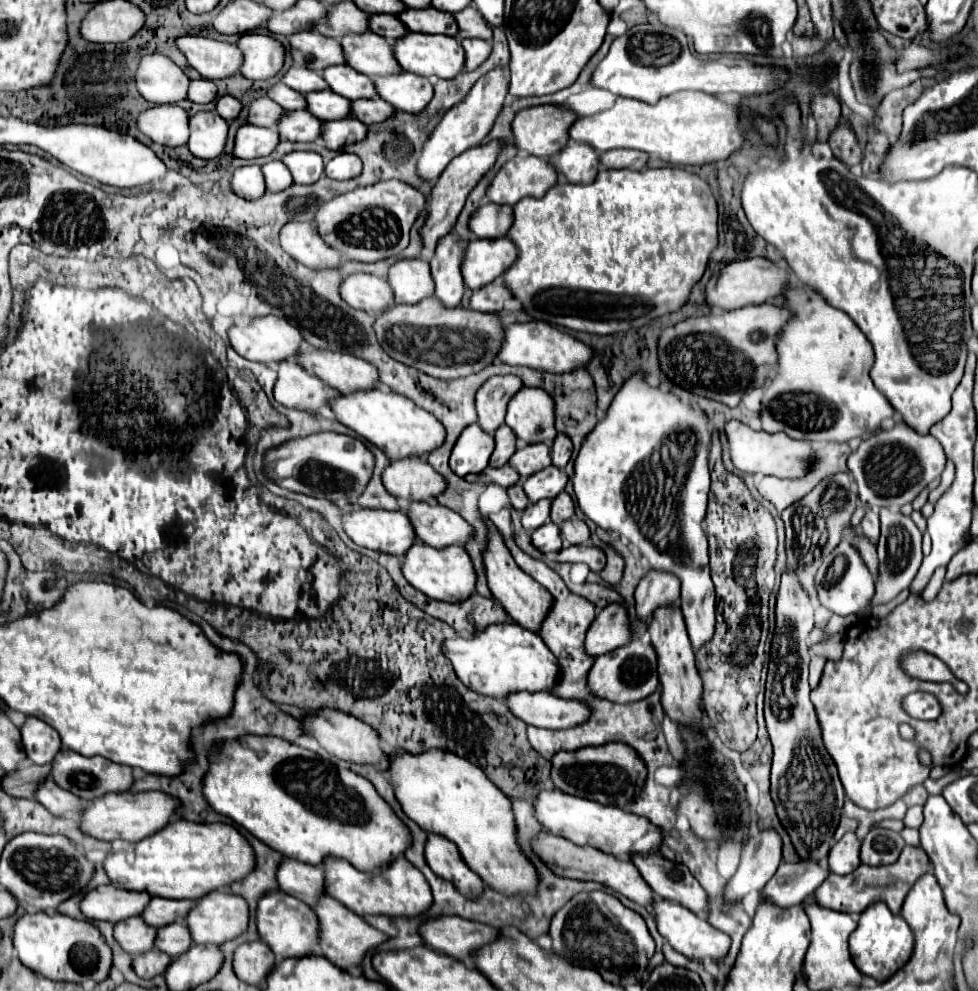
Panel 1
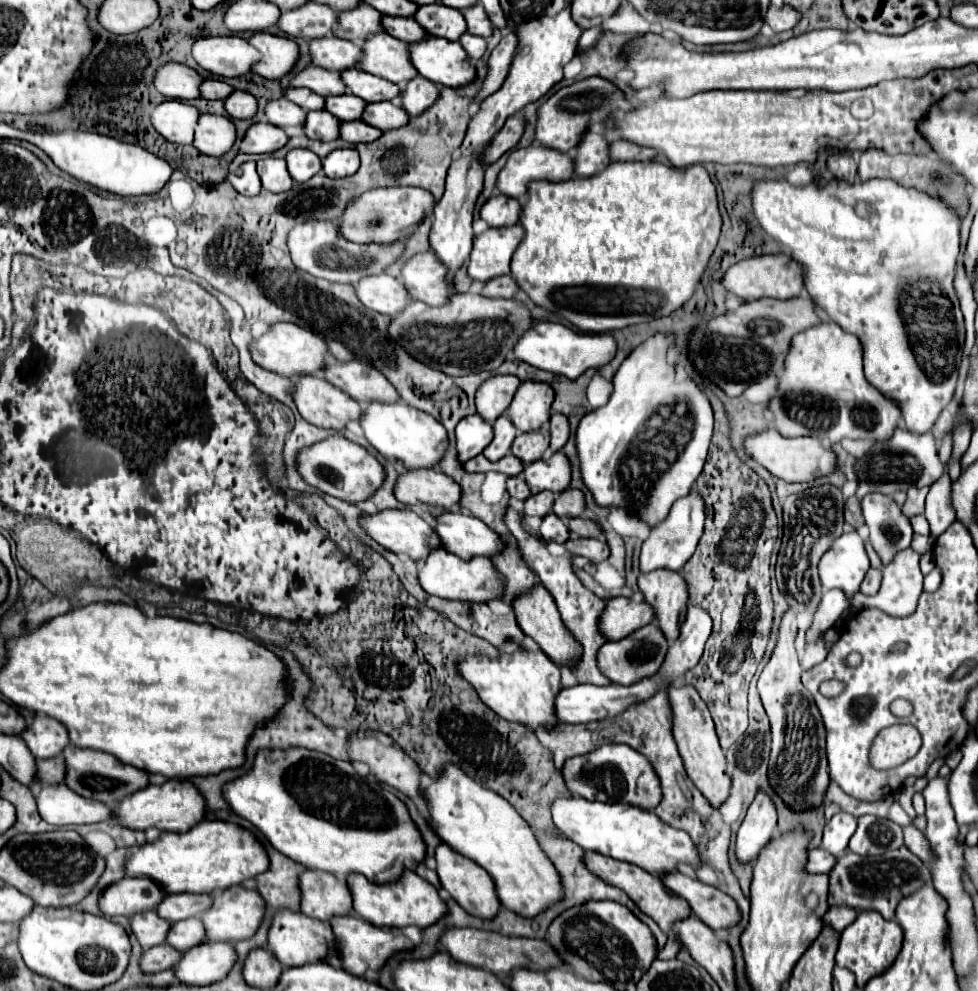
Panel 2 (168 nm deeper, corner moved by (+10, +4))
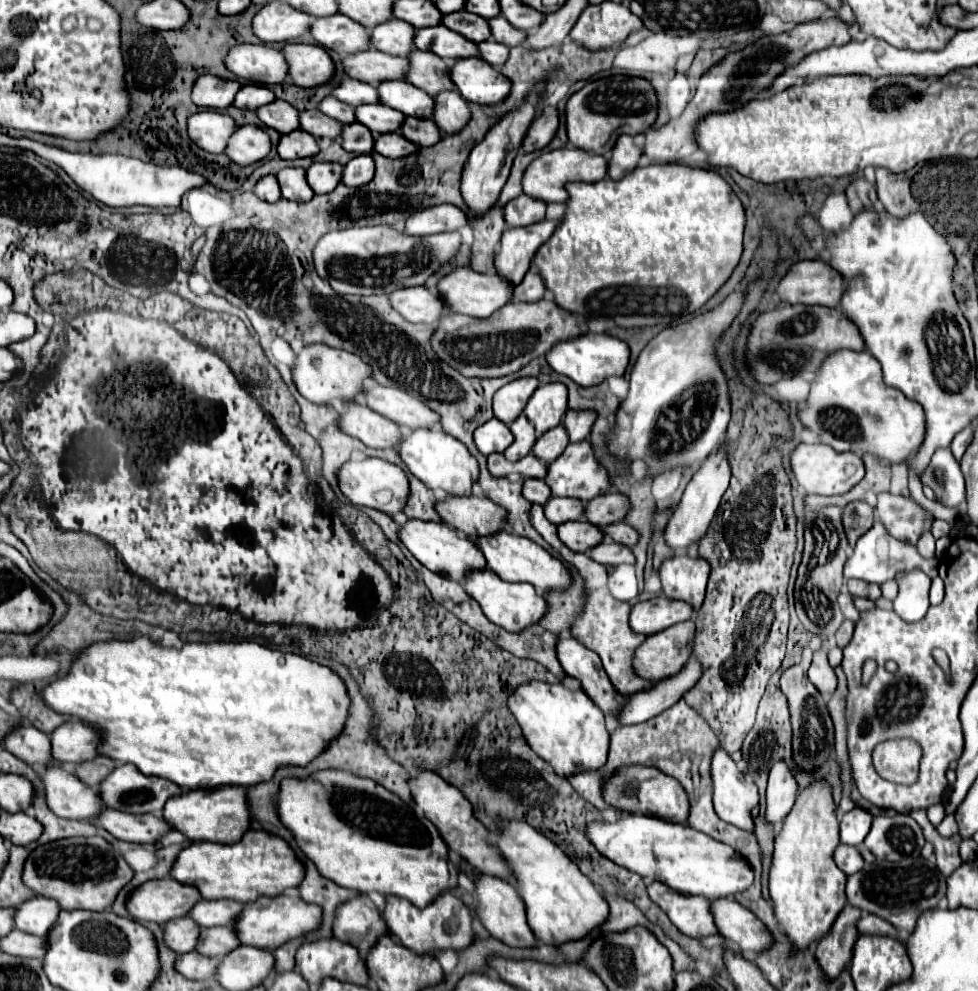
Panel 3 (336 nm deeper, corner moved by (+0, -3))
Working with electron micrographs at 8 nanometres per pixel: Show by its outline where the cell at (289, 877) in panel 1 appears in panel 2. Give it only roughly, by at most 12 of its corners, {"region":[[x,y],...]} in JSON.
{"region":[[300,874],[302,914],[328,922],[352,912],[344,876]]}

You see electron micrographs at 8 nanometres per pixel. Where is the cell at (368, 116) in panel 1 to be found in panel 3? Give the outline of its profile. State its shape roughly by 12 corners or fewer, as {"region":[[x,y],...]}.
{"region":[[406,117],[398,133],[422,147],[442,135],[432,119]]}

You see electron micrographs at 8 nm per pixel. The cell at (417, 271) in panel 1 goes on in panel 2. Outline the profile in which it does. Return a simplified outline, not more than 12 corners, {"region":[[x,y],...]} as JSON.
{"region":[[432,250],[402,270],[412,300],[442,306],[454,278]]}

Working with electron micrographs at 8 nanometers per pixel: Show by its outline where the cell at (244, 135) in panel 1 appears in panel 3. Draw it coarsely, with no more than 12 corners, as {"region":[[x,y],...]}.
{"region":[[306,131],[280,135],[278,157],[298,159],[318,153]]}

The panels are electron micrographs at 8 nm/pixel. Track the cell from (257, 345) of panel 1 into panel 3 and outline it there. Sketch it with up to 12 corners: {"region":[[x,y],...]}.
{"region":[[304,345],[292,365],[312,403],[356,399],[370,367],[342,349]]}

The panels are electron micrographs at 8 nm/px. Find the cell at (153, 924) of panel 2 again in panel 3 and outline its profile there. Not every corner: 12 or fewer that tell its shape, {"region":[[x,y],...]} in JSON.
{"region":[[190,917],[168,921],[164,943],[176,953],[194,949],[200,927]]}

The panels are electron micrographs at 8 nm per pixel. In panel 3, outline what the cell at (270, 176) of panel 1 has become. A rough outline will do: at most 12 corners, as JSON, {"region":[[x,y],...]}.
{"region":[[300,167],[282,169],[278,185],[290,201],[310,201],[314,191]]}

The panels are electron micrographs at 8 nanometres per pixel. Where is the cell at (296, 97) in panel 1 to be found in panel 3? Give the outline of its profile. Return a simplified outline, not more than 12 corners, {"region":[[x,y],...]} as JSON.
{"region":[[324,97],[318,111],[338,123],[354,123],[354,109]]}

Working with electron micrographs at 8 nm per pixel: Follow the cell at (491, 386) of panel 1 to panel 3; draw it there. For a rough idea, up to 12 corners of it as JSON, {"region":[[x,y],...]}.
{"region":[[538,379],[510,381],[494,395],[494,415],[510,425]]}

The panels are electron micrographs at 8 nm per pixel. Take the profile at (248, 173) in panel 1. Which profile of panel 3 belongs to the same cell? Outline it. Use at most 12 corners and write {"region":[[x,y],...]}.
{"region":[[274,175],[254,185],[254,195],[268,203],[278,201],[280,187]]}

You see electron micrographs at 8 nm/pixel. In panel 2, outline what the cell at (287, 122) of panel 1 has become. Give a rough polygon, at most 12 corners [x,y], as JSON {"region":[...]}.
{"region":[[308,112],[308,138],[332,142],[340,138],[340,122],[330,112]]}

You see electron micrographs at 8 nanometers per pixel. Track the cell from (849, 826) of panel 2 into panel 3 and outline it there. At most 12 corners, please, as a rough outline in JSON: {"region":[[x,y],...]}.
{"region":[[860,807],[842,815],[840,843],[858,847],[872,815]]}

